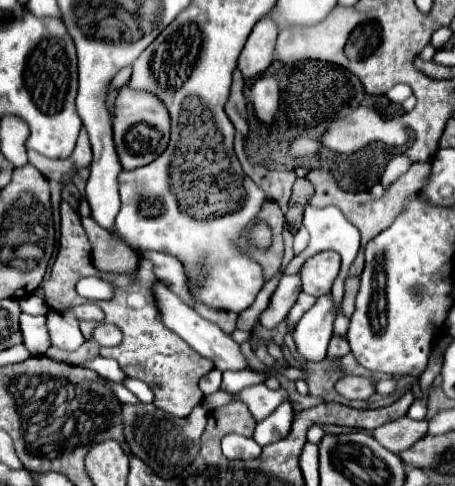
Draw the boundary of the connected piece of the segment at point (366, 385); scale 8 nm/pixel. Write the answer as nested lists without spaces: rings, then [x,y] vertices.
[[[343,376],[337,382],[337,392],[351,400],[367,400],[375,394],[375,380],[367,376]]]

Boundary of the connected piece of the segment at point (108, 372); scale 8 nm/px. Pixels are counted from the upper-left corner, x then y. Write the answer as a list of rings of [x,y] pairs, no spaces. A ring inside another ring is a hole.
[[[99,356],[97,360],[91,360],[91,362],[85,364],[85,366],[87,366],[87,368],[93,368],[93,370],[99,372],[103,378],[113,380],[113,382],[117,382],[117,384],[123,384],[123,380],[127,378],[125,372],[119,368],[119,364],[117,364],[115,360],[111,360],[111,358]]]

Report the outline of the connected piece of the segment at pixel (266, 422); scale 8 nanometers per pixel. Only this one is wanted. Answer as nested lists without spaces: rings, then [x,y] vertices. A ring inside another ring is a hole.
[[[285,402],[273,414],[269,414],[267,418],[263,418],[263,420],[257,422],[253,440],[259,446],[267,446],[271,442],[281,440],[285,434],[289,434],[291,420],[293,420],[293,406],[289,402]]]

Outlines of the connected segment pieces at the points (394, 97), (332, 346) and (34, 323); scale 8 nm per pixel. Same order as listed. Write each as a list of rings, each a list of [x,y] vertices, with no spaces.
[[[397,84],[397,86],[393,86],[389,92],[387,92],[387,98],[391,100],[391,102],[397,102],[397,104],[401,104],[405,98],[409,98],[413,94],[413,90],[407,86],[407,84]]]
[[[333,336],[333,338],[331,338],[331,342],[329,342],[329,350],[327,350],[327,356],[329,356],[331,360],[337,360],[337,358],[349,354],[349,352],[351,352],[349,342],[347,342],[343,336]]]
[[[21,314],[21,332],[23,332],[23,344],[35,356],[41,356],[47,352],[51,344],[49,330],[47,330],[47,316]]]

